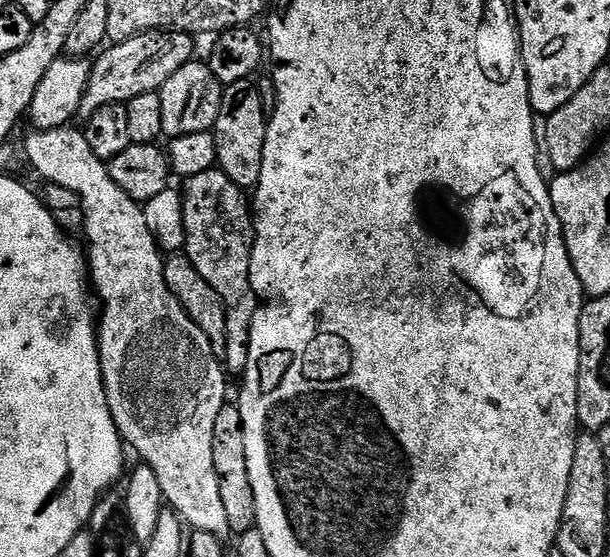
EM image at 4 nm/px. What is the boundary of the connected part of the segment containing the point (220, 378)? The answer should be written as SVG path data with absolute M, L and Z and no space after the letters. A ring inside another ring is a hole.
M75 126L57 130L31 130L27 136L27 160L39 176L51 184L79 196L87 211L83 228L87 231L89 248L89 276L94 291L103 299L101 304L101 327L97 335L100 345L111 351L115 368L119 371L119 393L110 397L115 425L124 441L140 456L142 463L157 474L161 482L163 499L170 511L192 529L200 528L226 541L232 535L225 505L221 502L221 482L217 466L213 464L213 432L217 426L217 414L228 403L227 376L215 357L211 340L199 329L200 321L193 318L177 302L163 273L164 253L149 230L144 205L129 198L117 182L113 182L110 167L89 147L86 135Z

